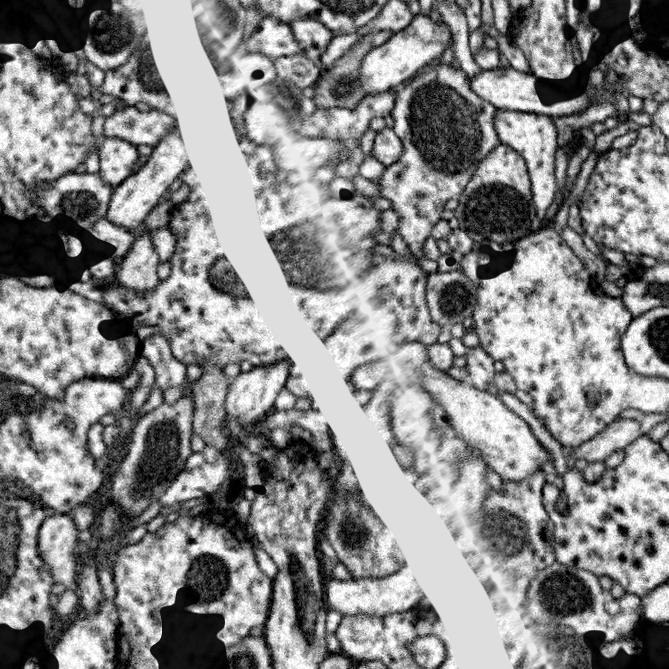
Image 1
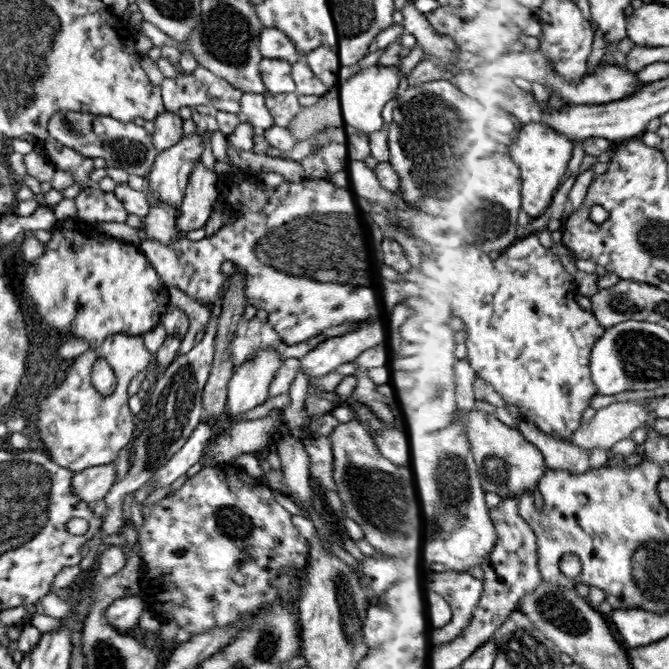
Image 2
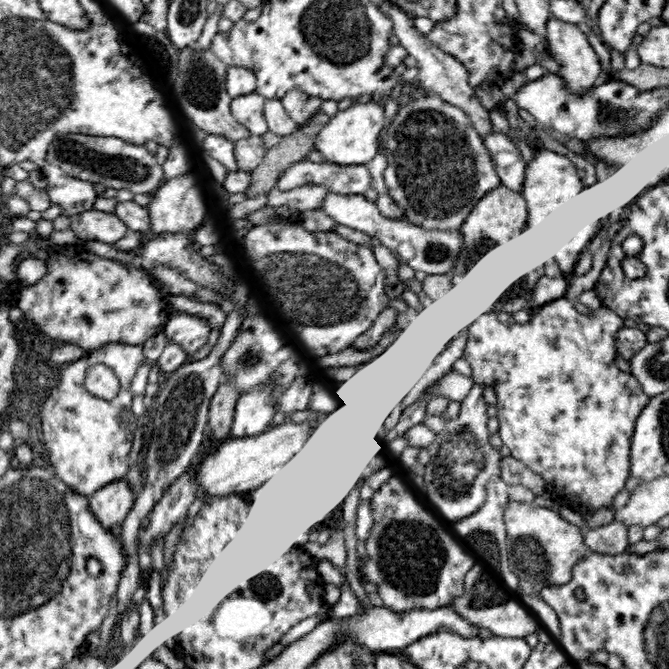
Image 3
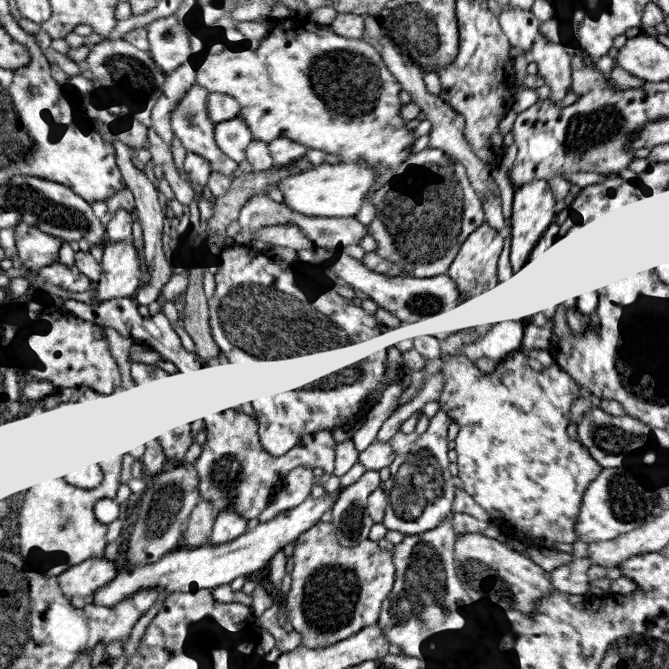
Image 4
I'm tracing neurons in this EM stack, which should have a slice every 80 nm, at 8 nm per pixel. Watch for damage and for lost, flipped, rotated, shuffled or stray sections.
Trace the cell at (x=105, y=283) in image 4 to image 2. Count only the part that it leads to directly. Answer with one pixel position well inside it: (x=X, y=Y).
(x=168, y=179)

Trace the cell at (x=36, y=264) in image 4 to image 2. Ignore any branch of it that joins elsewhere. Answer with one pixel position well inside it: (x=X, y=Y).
(x=30, y=49)

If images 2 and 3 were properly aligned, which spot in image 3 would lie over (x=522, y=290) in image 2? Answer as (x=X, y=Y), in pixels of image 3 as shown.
(x=554, y=357)

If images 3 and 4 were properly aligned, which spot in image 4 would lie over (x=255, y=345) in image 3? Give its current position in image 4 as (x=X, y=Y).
(x=232, y=449)

